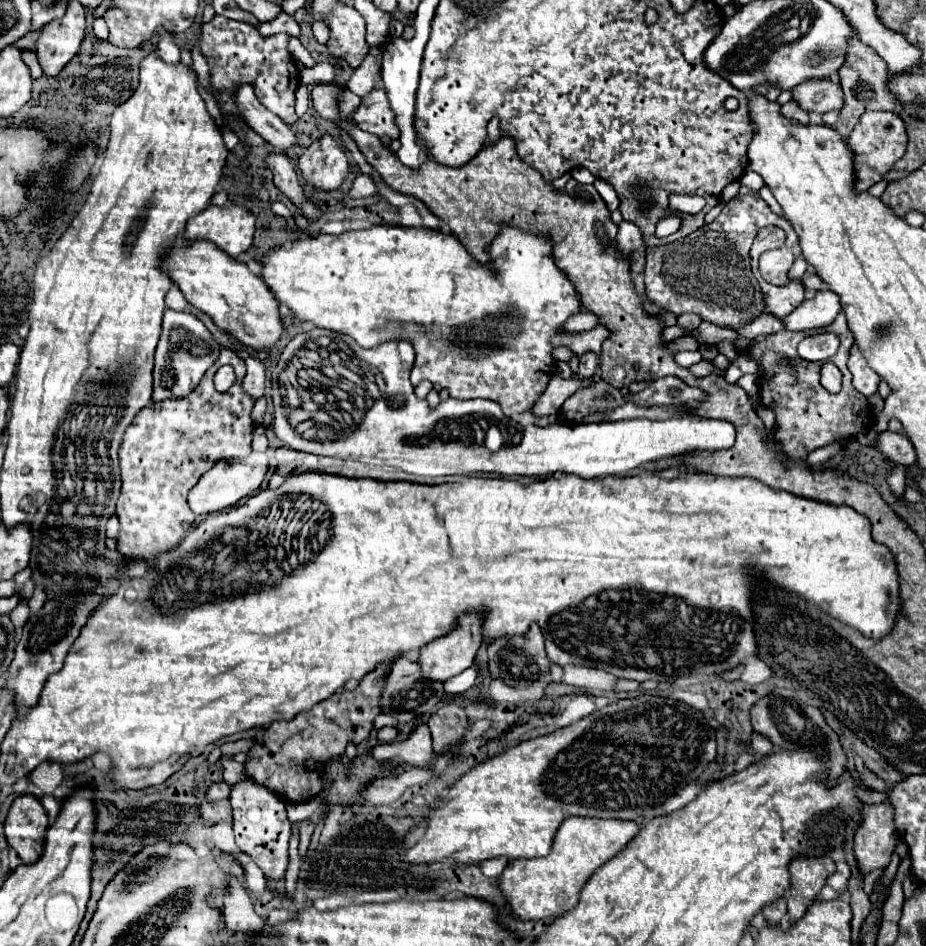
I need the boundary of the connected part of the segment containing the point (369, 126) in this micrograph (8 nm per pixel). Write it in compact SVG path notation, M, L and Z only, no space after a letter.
M377 86L377 92L367 94L361 100L361 106L351 114L351 118L359 124L359 128L363 128L365 132L377 134L377 136L389 136L389 138L397 138L399 130L393 122L393 110L389 106L389 100L385 96L383 86Z

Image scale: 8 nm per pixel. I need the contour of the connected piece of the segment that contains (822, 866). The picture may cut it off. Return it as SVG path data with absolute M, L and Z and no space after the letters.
M829 856L823 858L795 858L789 866L791 890L787 896L787 914L791 922L797 922L811 902L815 902L825 880L835 872L835 862Z

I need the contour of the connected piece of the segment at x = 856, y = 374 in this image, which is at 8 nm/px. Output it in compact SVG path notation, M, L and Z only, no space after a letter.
M857 344L851 348L851 358L847 362L851 374L853 374L853 386L857 392L861 392L863 396L873 396L877 392L877 384L879 384L879 376L877 372L873 372L865 360L865 356L861 354L861 350L857 348Z

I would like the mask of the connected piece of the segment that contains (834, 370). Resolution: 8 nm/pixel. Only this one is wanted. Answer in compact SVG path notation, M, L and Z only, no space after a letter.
M825 361L821 367L822 386L831 393L837 393L841 389L842 374L840 370L831 362Z

